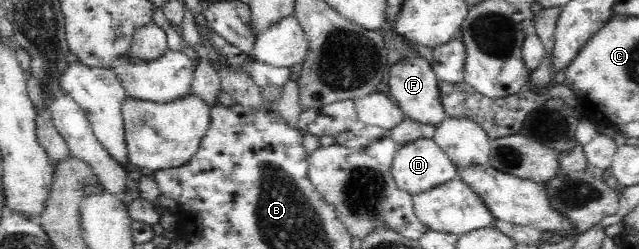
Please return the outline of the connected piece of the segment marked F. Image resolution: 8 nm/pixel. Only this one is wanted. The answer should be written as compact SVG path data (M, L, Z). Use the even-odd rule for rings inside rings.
M423 56L404 57L397 63L390 65L388 71L390 94L395 98L395 102L397 102L397 106L402 110L404 116L407 116L410 120L417 120L422 124L435 126L445 120L447 115L441 104L439 80L432 65Z

